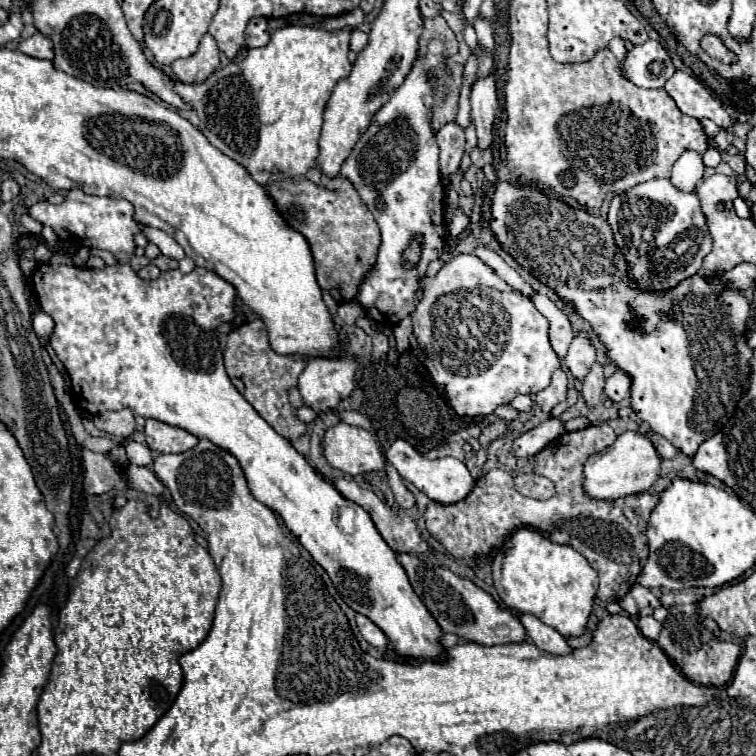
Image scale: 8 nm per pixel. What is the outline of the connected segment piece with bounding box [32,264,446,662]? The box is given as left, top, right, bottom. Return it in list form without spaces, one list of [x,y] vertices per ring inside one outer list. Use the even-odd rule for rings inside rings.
[[[42,264],[36,268],[32,280],[42,310],[56,322],[56,330],[50,336],[50,346],[70,376],[76,406],[90,414],[130,408],[144,418],[156,418],[170,426],[180,426],[194,436],[206,438],[234,454],[244,470],[252,496],[282,516],[288,530],[328,572],[344,602],[354,612],[368,616],[388,636],[398,656],[432,662],[444,660],[446,648],[440,644],[440,638],[444,636],[442,628],[412,590],[404,568],[378,534],[368,512],[358,504],[344,500],[336,488],[294,450],[288,440],[284,440],[260,418],[260,414],[230,382],[224,370],[216,332],[222,322],[234,320],[236,288],[230,282],[212,270],[198,266],[188,274],[168,270],[162,272],[160,278],[146,282],[138,278],[128,264],[106,266],[104,270]]]

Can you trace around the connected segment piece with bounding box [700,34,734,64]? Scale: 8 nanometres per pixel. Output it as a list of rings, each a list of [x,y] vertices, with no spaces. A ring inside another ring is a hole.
[[[708,34],[708,36],[702,38],[700,44],[702,44],[702,48],[704,48],[712,58],[716,58],[716,60],[720,60],[720,62],[726,62],[726,64],[734,62],[734,54],[726,50],[726,46],[722,44],[722,40],[720,40],[718,36]]]

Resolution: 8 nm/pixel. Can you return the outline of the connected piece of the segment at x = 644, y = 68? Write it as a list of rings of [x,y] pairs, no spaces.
[[[648,40],[628,50],[624,62],[624,74],[640,88],[662,88],[674,70],[668,52],[656,40]]]

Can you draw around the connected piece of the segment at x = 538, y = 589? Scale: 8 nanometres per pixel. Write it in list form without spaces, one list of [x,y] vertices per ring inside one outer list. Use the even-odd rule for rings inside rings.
[[[528,526],[516,530],[504,542],[502,552],[492,562],[492,580],[504,606],[534,614],[562,636],[580,636],[584,632],[598,590],[598,574],[580,552],[556,544]]]

